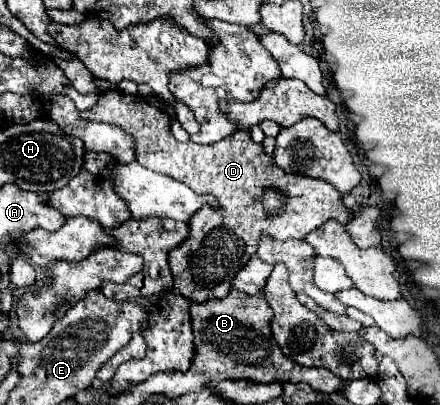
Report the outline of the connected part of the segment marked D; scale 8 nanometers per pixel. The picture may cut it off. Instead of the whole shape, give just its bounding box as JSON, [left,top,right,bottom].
[81,89,349,303]

